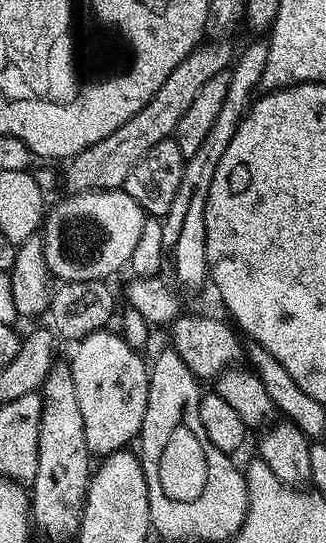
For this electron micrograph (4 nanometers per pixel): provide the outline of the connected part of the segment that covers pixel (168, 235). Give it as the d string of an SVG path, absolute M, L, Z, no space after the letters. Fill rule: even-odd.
M263 41L249 44L240 55L238 52L234 56L233 66L229 71L229 90L225 93L221 113L217 113L217 121L213 121L213 129L209 129L205 142L197 148L197 153L186 156L181 182L176 195L173 196L173 205L169 205L169 213L162 216L163 262L169 271L171 267L170 278L174 286L184 292L185 290L195 291L203 282L205 284L208 282L209 272L205 253L205 201L209 201L209 185L213 185L213 173L217 173L217 165L221 162L229 141L233 141L233 133L237 133L239 123L253 102L252 96L256 94L261 73L265 73L265 65L268 61L269 49L267 43Z

